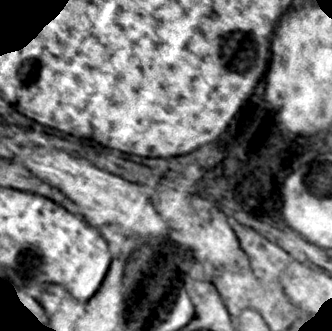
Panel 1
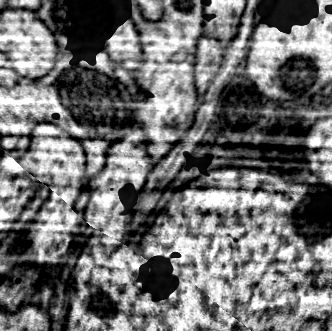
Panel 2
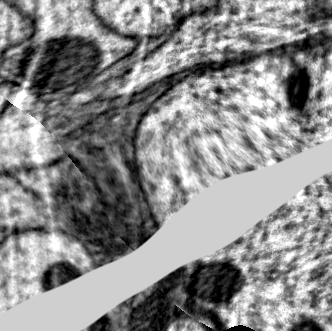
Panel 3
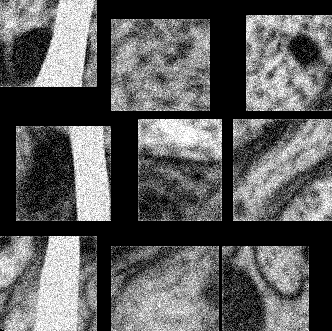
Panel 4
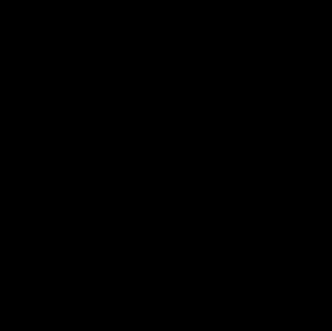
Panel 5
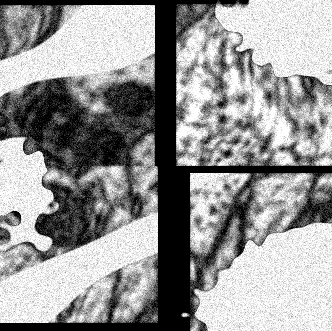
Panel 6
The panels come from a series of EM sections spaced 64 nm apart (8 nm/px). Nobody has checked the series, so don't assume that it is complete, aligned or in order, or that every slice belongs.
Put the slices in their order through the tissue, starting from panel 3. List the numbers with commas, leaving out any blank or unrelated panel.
3, 4, 2, 1, 6

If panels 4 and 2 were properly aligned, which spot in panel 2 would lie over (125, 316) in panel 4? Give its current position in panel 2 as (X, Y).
(183, 62)

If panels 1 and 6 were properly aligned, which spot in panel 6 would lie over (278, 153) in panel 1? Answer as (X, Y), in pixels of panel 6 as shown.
(107, 135)

